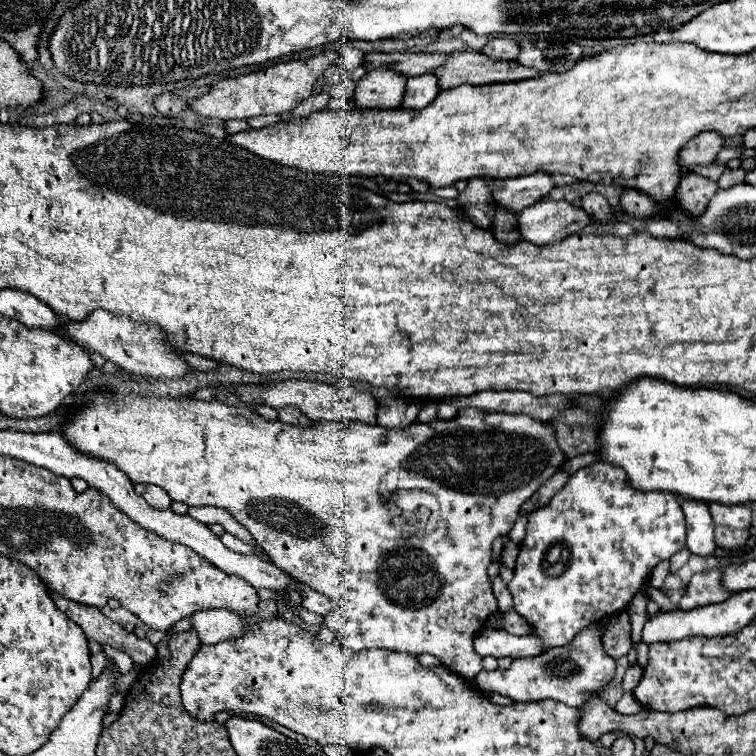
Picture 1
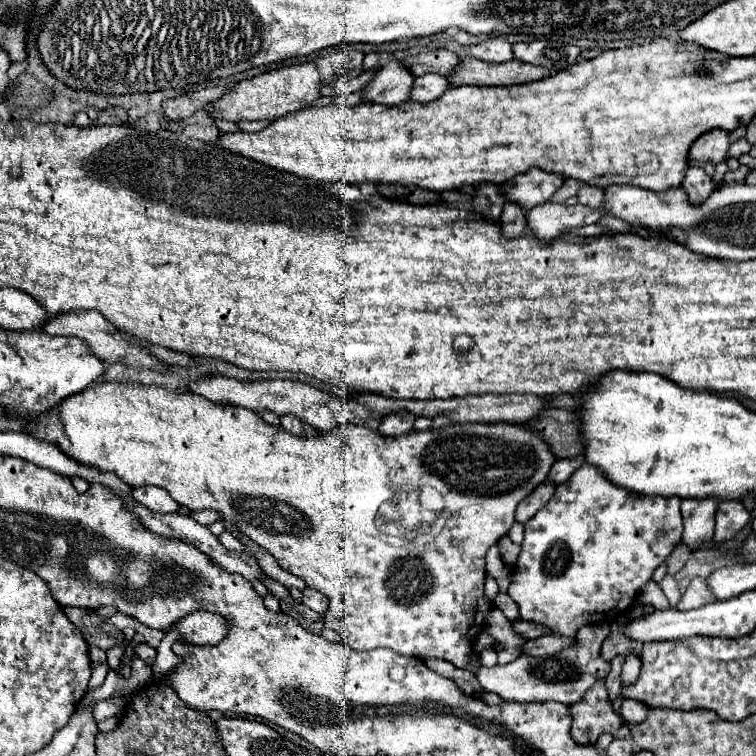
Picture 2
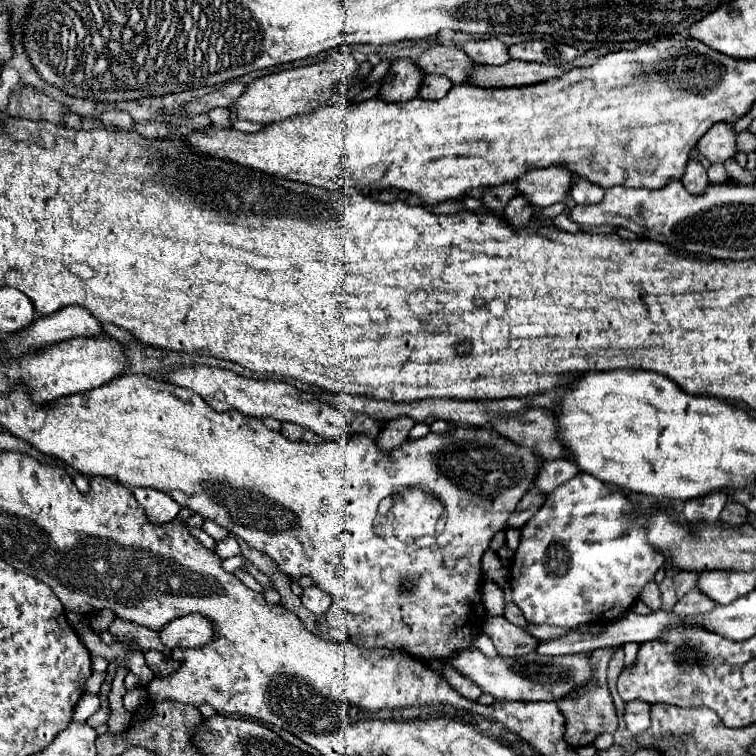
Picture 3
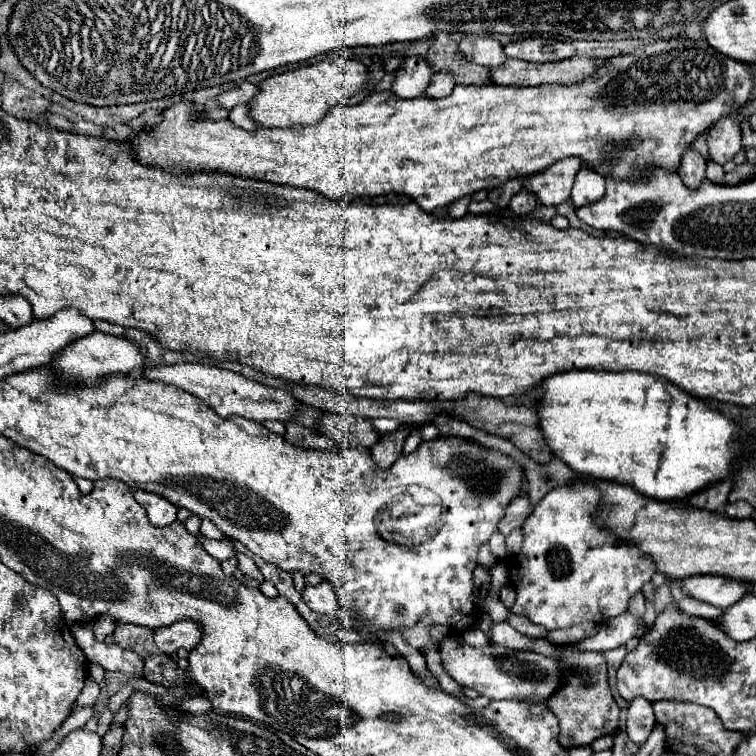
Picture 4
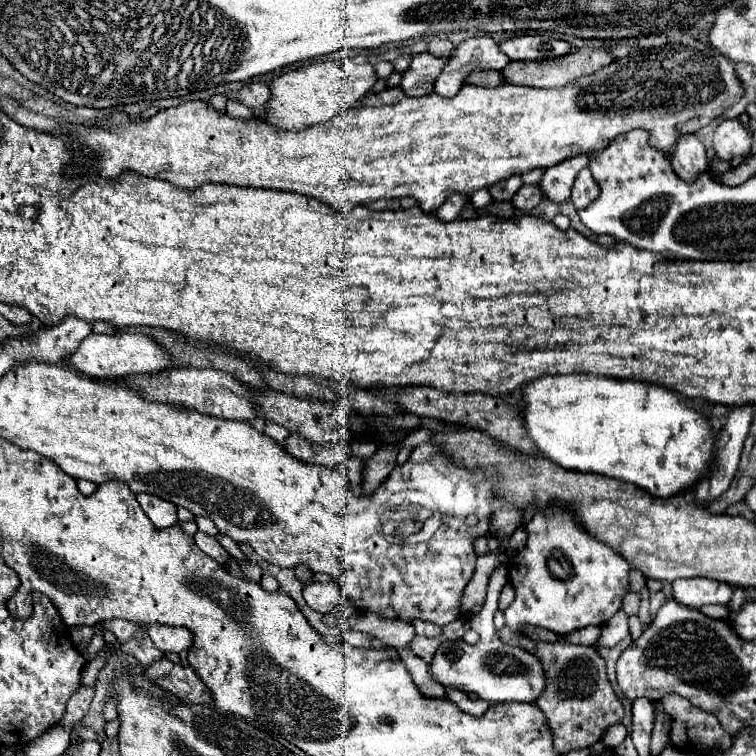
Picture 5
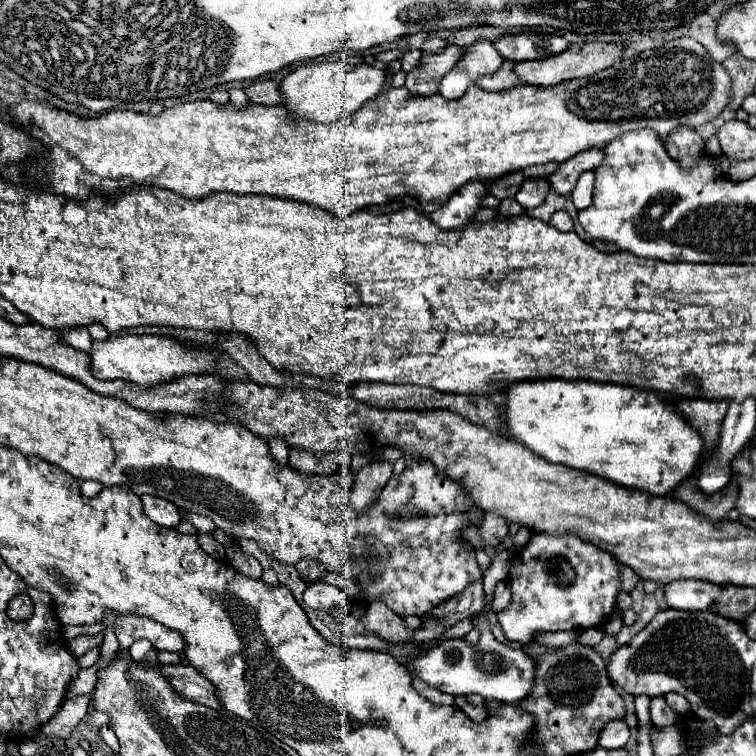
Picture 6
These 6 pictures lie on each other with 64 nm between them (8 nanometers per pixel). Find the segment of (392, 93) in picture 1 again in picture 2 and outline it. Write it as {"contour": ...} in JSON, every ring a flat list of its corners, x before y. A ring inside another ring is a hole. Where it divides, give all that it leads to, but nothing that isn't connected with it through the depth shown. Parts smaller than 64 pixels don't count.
{"contour":[[390,60,380,68,376,78,362,90,364,100,396,106,410,100,410,92,414,86,414,74,400,60]]}

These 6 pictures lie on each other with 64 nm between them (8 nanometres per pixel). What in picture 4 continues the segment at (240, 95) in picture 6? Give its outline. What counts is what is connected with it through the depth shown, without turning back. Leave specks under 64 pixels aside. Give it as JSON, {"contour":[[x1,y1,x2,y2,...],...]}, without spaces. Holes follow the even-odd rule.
{"contour":[[234,106,234,108,230,110,230,120,232,120,236,126,244,128,244,130,254,130,254,128,256,128,256,124,254,124,254,120,252,120,252,116,250,116,250,106]]}

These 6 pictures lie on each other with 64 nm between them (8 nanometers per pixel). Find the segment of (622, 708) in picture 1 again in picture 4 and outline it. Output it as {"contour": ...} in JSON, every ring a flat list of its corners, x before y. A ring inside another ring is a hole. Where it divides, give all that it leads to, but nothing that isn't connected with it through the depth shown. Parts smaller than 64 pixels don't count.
{"contour":[[636,698,630,702,630,710,628,710,628,736,636,746,644,746,656,720,654,720,654,710,652,710,652,702]]}

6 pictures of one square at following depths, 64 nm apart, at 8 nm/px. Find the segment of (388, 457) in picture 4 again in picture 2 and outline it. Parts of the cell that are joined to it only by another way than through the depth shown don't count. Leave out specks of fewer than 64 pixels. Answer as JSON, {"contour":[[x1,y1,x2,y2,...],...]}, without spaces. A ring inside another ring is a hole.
{"contour":[[400,410,400,412,392,412,392,414,384,416,378,432,384,438,396,438,396,436,400,438,400,436,404,436,404,434,408,434,412,430,412,424,414,424,414,416]]}

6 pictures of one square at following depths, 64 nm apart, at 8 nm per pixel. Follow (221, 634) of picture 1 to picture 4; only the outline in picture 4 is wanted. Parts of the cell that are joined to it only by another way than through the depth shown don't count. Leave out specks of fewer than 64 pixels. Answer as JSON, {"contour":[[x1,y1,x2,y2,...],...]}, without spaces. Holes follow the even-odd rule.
{"contour":[[176,622,172,626,162,626,154,630,154,642,164,654,174,654,180,648,192,650,200,642,200,626,196,622]]}

